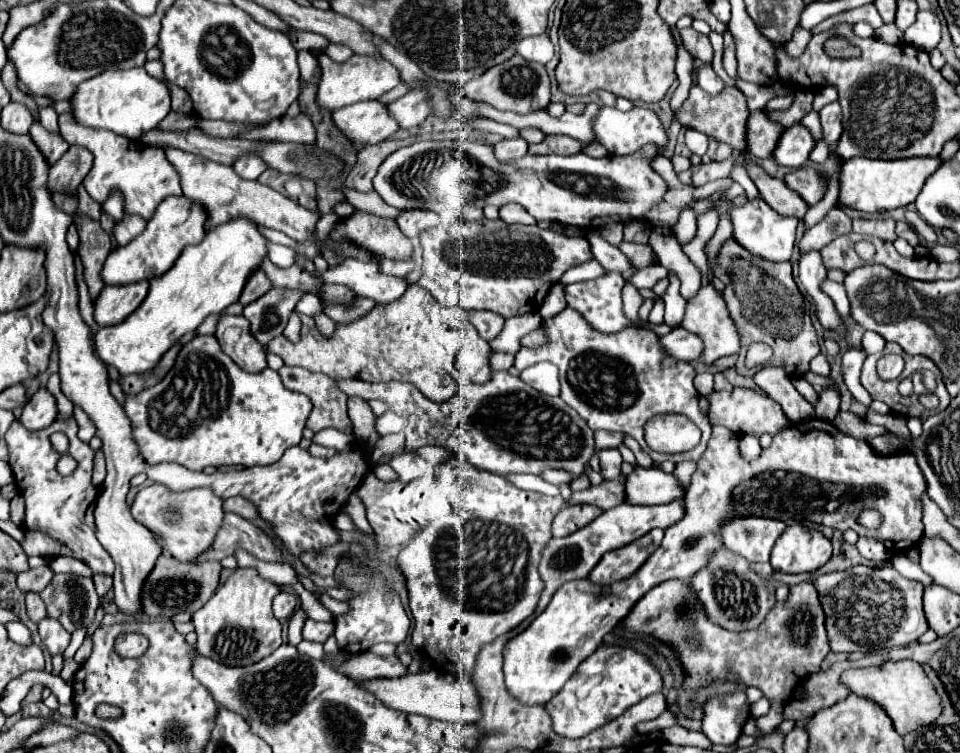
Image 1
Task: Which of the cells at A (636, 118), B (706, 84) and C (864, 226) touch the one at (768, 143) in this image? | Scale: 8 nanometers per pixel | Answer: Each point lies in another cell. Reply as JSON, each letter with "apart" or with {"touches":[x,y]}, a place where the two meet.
{"A":"apart","B":"apart","C":"apart"}

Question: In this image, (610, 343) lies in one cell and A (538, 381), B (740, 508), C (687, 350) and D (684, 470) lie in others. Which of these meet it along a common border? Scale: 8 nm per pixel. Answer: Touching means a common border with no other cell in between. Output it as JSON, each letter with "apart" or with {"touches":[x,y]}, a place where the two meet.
{"A":{"touches":[552,364]},"B":{"touches":[707,443]},"C":{"touches":[670,353]},"D":{"touches":[687,459]}}

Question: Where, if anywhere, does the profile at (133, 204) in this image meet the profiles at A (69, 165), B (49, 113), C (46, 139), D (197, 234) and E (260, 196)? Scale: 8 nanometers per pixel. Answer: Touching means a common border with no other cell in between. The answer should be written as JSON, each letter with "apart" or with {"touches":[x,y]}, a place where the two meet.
{"A":{"touches":[90,152]},"B":{"touches":[57,124]},"C":{"touches":[63,138]},"D":{"touches":[161,202]},"E":{"touches":[174,168]}}

